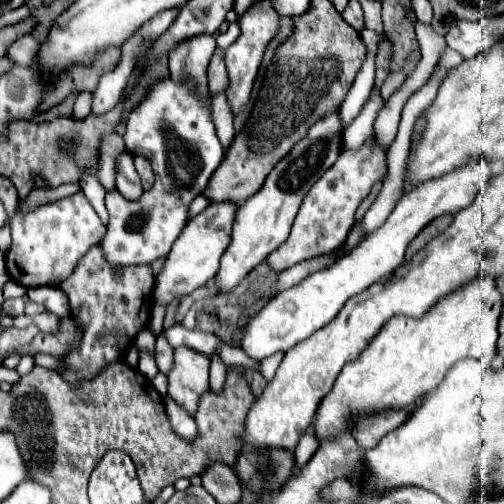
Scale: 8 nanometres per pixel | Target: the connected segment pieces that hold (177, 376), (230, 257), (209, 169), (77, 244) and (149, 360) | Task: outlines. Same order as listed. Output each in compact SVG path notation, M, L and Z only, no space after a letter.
M191 349L175 351L175 365L169 373L169 397L191 417L199 409L199 399L209 391L211 359Z
M337 113L323 117L311 131L301 139L287 157L283 157L275 169L267 175L263 187L249 197L243 205L239 205L231 243L221 255L221 267L215 275L217 293L233 291L261 261L267 259L271 251L275 251L289 235L291 223L299 211L299 205L307 191L315 185L315 181L337 161L341 155L341 125Z
M171 79L159 81L145 101L129 113L125 147L133 155L143 155L151 161L155 185L145 191L139 201L127 201L119 195L119 191L107 193L105 203L109 211L109 225L99 247L109 265L143 265L169 253L173 241L181 233L181 227L187 223L189 203L201 195L209 177L225 157L209 113L209 105L201 103L193 93L191 81L179 85Z
M83 193L53 201L27 215L15 213L11 219L13 243L5 259L7 273L23 287L59 285L75 271L79 259L99 243L103 231L105 225L99 221L95 209L87 203Z
M145 353L139 355L139 367L137 367L137 369L139 369L143 375L147 375L147 379L153 379L153 377L159 373L157 363L155 363L155 357L145 355Z

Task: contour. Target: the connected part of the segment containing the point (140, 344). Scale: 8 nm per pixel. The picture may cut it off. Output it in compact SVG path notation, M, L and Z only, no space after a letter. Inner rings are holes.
M141 330L136 339L135 346L138 351L155 352L155 335L150 330Z

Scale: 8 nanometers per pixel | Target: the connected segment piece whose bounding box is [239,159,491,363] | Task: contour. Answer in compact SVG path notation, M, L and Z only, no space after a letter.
M473 159L471 167L461 167L451 175L429 179L427 183L423 183L423 187L411 191L411 195L403 195L397 201L391 215L387 217L387 221L377 231L369 233L357 247L353 247L337 263L309 275L295 287L281 291L263 309L259 309L243 327L239 347L245 351L247 357L261 363L265 357L271 357L275 353L287 353L297 343L309 339L323 325L331 323L343 309L343 303L347 303L353 295L365 291L369 285L381 279L387 279L403 263L403 255L409 241L413 241L417 233L423 227L427 227L427 223L445 213L455 215L463 207L469 207L469 203L487 185L489 179L491 179L489 165L483 163L483 159Z

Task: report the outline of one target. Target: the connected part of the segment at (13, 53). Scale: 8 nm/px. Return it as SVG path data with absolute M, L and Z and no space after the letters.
M23 35L19 41L15 41L9 49L7 49L7 57L15 63L33 63L35 51L39 47L39 41L35 41L31 35Z

